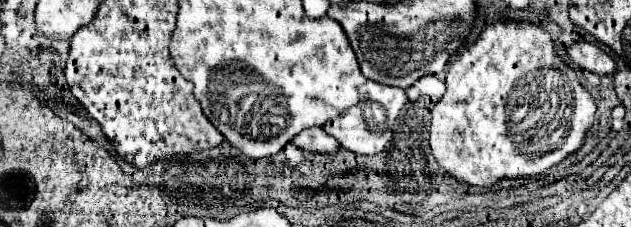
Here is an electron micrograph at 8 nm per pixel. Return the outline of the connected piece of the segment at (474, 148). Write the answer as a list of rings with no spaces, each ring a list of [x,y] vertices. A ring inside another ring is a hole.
[[[512,20],[494,22],[448,66],[446,92],[432,110],[430,150],[440,168],[452,178],[470,186],[488,188],[504,178],[542,176],[566,156],[578,152],[590,134],[594,114],[596,104],[590,92],[584,90],[574,70],[558,56],[546,28]],[[542,118],[566,118],[566,122],[542,138]]]

